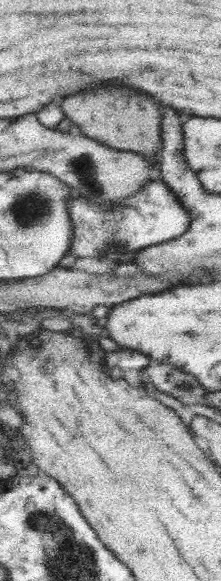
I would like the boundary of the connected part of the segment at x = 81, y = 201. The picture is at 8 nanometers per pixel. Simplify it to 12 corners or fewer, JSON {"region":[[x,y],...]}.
{"region":[[162,180],[111,212],[75,195],[71,255],[177,240],[190,209]]}

